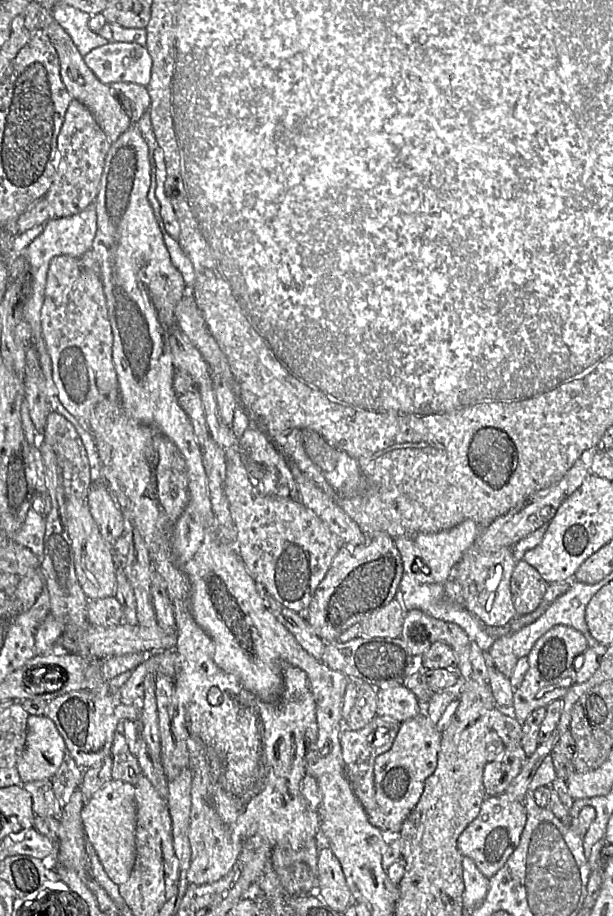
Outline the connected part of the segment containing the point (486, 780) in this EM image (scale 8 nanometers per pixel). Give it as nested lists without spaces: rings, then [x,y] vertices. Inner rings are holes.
[[[520,743],[505,745],[501,757],[488,761],[483,770],[483,784],[488,796],[506,792],[512,780],[519,774],[528,756]]]

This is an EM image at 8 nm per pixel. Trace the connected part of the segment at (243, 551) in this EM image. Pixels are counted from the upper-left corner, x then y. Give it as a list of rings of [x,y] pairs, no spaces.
[[[237,447],[226,450],[227,472],[225,494],[229,502],[229,511],[237,532],[239,554],[250,575],[265,592],[290,610],[304,613],[312,597],[327,574],[331,563],[341,549],[339,539],[328,526],[300,501],[280,496],[260,496],[255,483],[245,465],[244,456]]]

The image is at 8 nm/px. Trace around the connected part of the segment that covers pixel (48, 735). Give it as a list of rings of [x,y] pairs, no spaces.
[[[29,715],[25,747],[16,764],[21,782],[51,779],[66,752],[54,722],[43,715]]]

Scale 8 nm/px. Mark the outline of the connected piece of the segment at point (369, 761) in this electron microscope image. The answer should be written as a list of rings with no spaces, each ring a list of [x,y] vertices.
[[[376,716],[365,727],[359,730],[342,729],[339,735],[346,777],[370,822],[382,831],[386,831],[386,824],[385,817],[375,800],[374,763],[377,756],[392,747],[401,723],[391,717]]]

